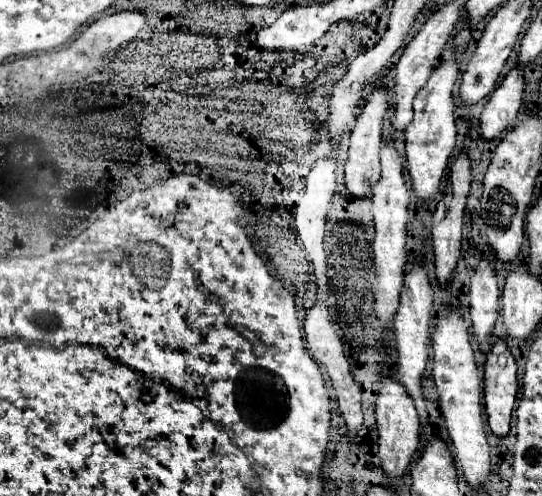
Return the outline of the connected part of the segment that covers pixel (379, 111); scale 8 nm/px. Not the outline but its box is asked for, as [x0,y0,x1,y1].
[345,87,389,199]

